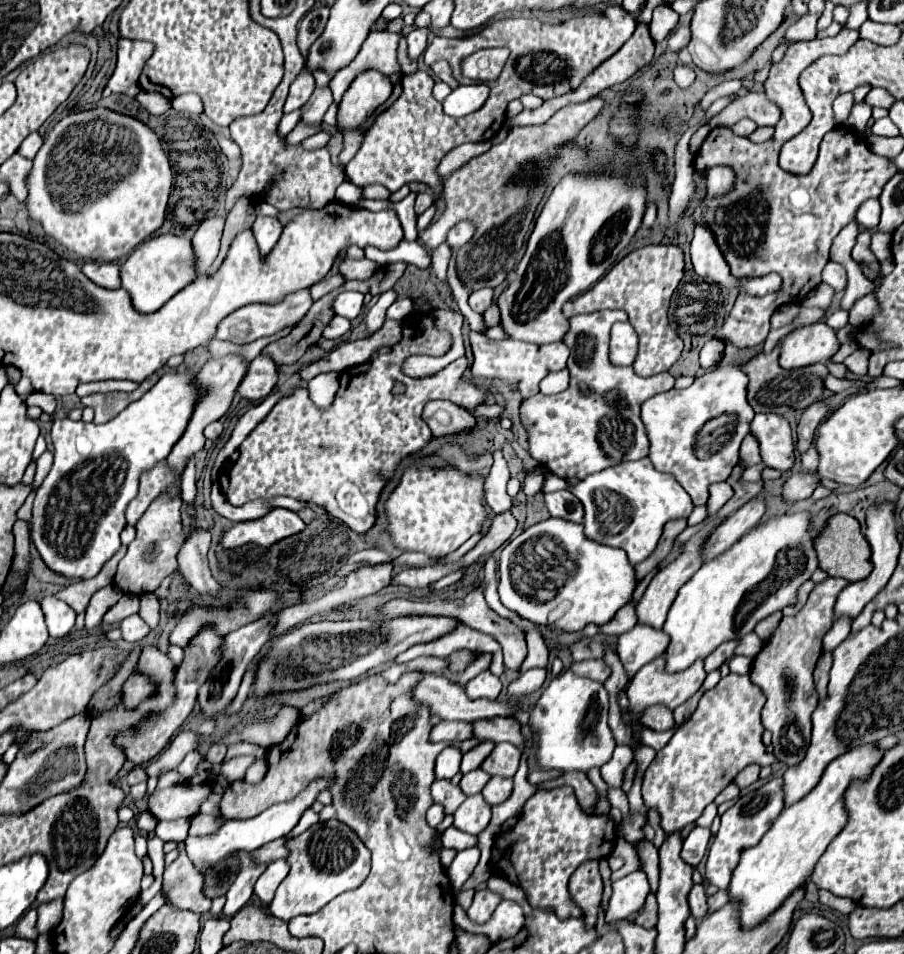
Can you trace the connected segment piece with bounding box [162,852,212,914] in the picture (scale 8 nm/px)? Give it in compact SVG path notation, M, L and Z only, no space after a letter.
M182 852L170 866L164 870L162 890L166 902L178 910L190 910L194 914L210 912L212 900L202 894L204 878L190 878L190 858Z

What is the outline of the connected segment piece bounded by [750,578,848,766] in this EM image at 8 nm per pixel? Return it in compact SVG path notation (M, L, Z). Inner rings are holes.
M828 578L816 584L806 606L796 614L782 618L776 632L768 638L762 652L756 656L750 672L750 680L764 692L766 704L762 710L762 726L772 732L774 756L786 766L796 766L802 762L812 732L812 710L818 704L818 694L814 688L812 672L822 654L822 638L834 622L834 604L838 594L846 588L846 580Z

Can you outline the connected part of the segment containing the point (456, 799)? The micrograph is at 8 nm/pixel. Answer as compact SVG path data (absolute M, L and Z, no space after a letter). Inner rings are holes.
M436 780L432 784L432 796L434 796L434 802L438 802L444 808L444 814L454 814L456 808L466 798L462 790L454 786L450 780Z

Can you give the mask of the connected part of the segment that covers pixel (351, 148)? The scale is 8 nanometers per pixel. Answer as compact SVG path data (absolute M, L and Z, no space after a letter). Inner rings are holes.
M360 126L360 128L354 128L354 130L344 130L342 132L342 136L344 136L344 150L340 154L340 162L342 164L348 164L354 158L356 150L360 148L360 142L362 142L364 132L366 132L366 126Z

